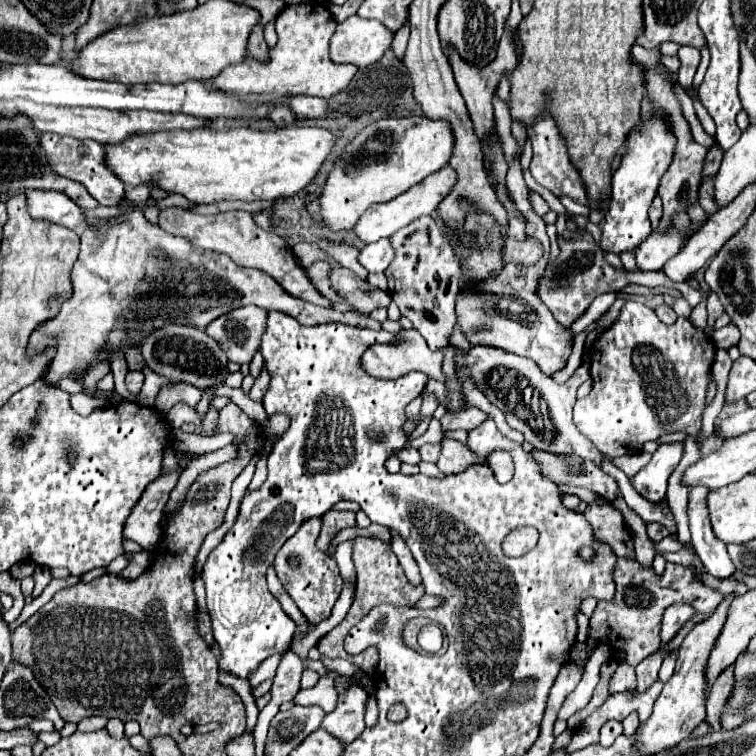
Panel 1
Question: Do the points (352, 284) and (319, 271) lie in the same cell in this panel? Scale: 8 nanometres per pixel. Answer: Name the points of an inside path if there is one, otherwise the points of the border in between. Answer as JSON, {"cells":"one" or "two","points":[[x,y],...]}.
{"cells":"two","points":[[332,269],[330,271],[330,283],[331,286],[335,289],[337,296],[339,296],[339,298],[342,299],[342,301]]}

